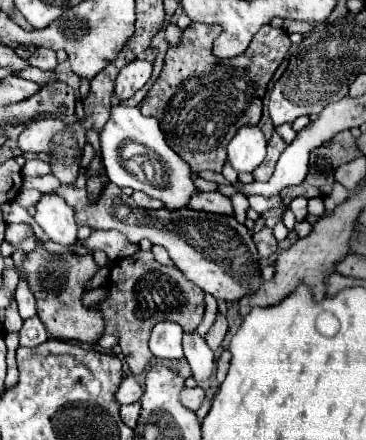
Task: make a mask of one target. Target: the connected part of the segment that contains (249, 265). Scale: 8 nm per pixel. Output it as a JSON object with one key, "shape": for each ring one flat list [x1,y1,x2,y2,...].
{"shape":[[112,182,106,184,100,200,96,204,88,202,86,190,76,190,74,186,62,184,56,194,60,194,68,206,74,210,76,222,86,224,92,230,118,230,130,242,140,242,148,238,152,244,160,244,168,250,176,268,204,292,212,294,224,302,236,302,244,296,256,294,262,286,260,264,258,264,258,250,252,242,252,234,246,226,238,224,234,216,218,216,206,214,196,210,176,210,168,212,160,210,142,210,134,204,132,196,122,194,118,186]]}

